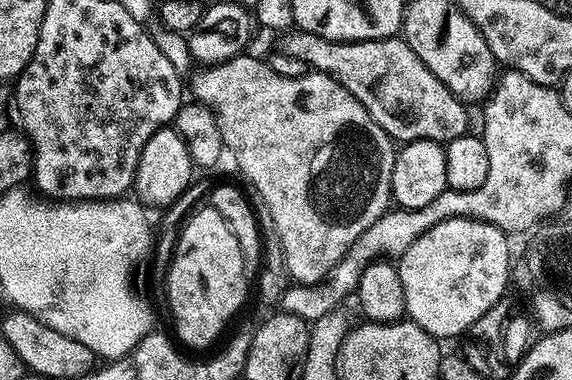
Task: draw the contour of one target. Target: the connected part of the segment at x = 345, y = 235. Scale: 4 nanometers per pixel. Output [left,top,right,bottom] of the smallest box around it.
[190,54,398,286]

